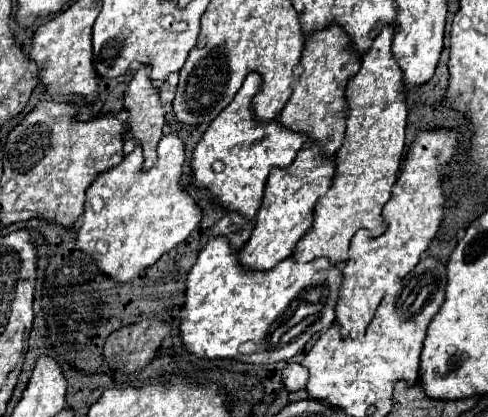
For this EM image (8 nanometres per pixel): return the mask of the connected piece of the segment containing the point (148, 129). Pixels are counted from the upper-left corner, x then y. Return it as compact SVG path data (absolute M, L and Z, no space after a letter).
M142 66L128 84L124 110L128 112L128 130L144 150L144 170L148 170L156 162L156 146L166 122L158 90L152 88L150 66Z

